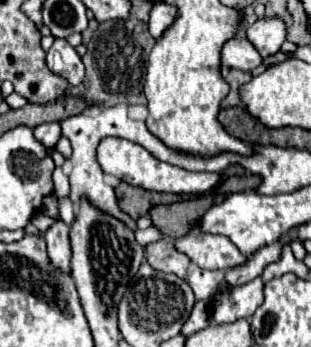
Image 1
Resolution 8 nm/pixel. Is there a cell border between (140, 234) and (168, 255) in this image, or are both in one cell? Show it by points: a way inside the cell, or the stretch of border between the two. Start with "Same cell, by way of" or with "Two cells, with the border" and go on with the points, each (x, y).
Two cells, with the border (145, 248), (147, 248), (147, 245), (151, 245), (151, 243), (156, 243), (157, 241), (162, 241), (167, 237)

